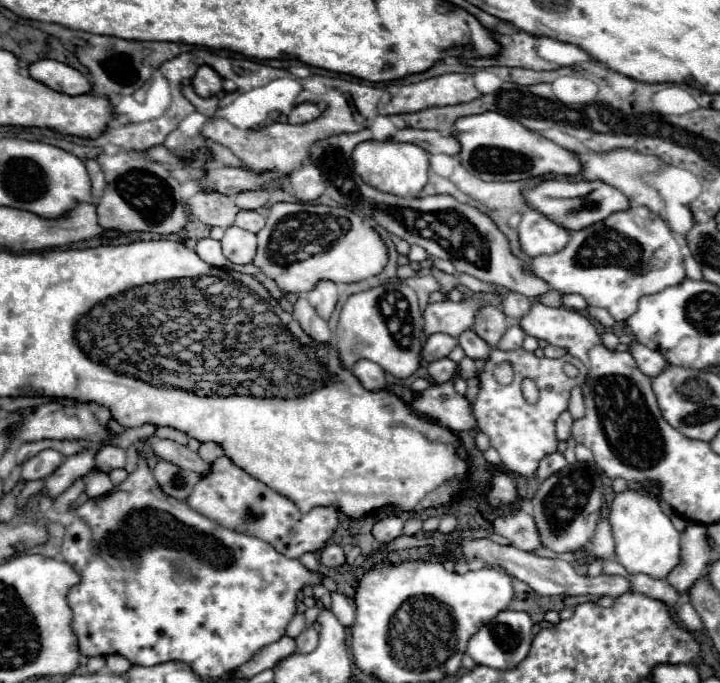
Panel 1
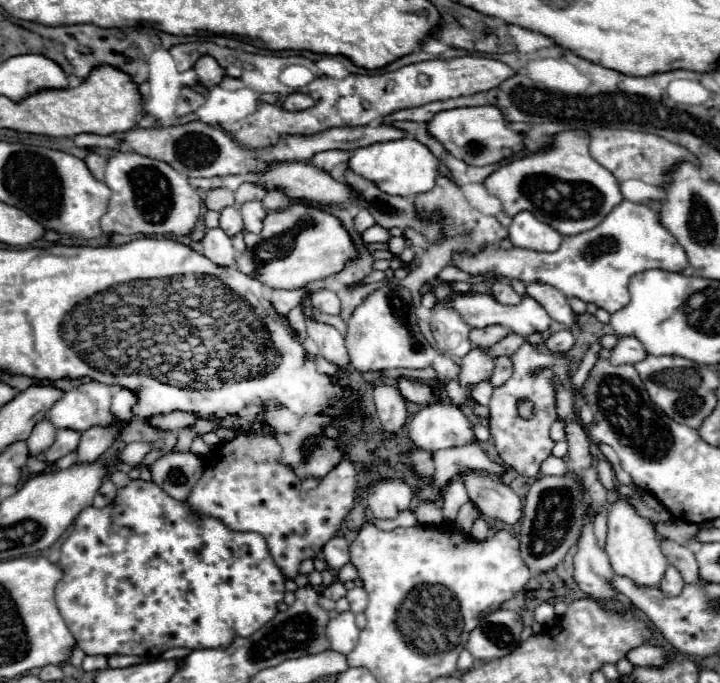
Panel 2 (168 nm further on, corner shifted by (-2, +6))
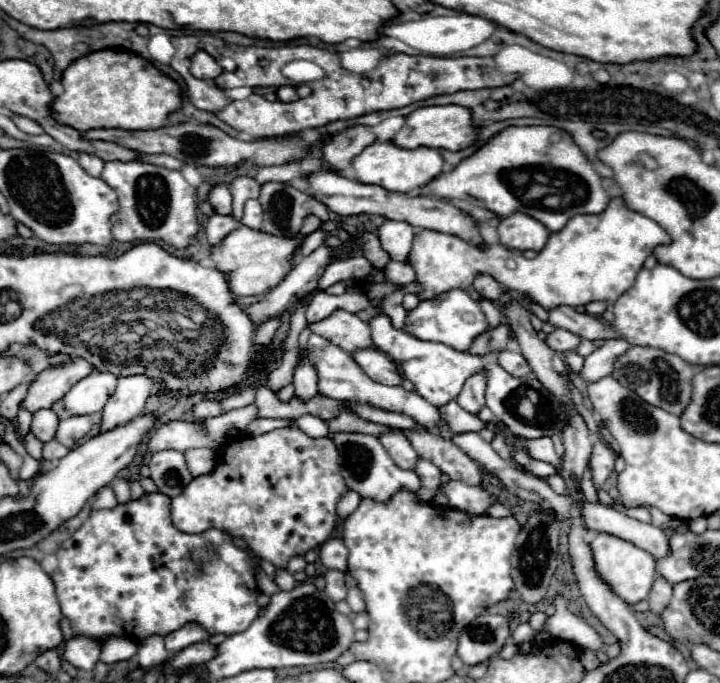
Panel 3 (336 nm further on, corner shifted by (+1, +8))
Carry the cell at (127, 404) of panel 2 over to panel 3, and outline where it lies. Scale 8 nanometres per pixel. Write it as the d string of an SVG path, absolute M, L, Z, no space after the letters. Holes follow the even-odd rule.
M142 374L118 378L118 388L110 396L108 404L104 406L102 432L112 430L112 428L116 428L120 424L126 424L132 418L140 416L146 400L154 392L156 384L158 384L158 380L142 376Z

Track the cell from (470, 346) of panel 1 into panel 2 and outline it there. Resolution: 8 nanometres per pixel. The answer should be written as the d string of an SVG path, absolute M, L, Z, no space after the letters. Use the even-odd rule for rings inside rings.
M499 356L495 360L495 370L493 370L493 376L491 376L491 384L493 386L501 386L505 380L509 380L511 372L513 372L511 360L507 356Z

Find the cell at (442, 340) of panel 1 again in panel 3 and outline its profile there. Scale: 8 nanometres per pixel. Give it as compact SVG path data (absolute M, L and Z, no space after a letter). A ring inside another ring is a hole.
M448 290L446 294L440 294L432 300L422 300L416 308L408 310L404 330L414 334L420 340L440 342L454 350L466 352L470 348L470 342L474 342L478 334L488 330L488 322L478 302L466 290Z

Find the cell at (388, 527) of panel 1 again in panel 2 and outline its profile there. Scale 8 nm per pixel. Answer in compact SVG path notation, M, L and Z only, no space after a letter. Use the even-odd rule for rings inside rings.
M403 480L379 482L369 492L369 510L377 520L397 518L399 512L407 510L413 500L411 488Z

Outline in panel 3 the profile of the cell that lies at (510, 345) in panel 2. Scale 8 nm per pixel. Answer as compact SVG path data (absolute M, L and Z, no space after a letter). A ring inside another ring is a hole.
M474 374L466 380L462 392L458 394L456 402L470 414L478 414L484 406L484 388L486 388L486 374Z

